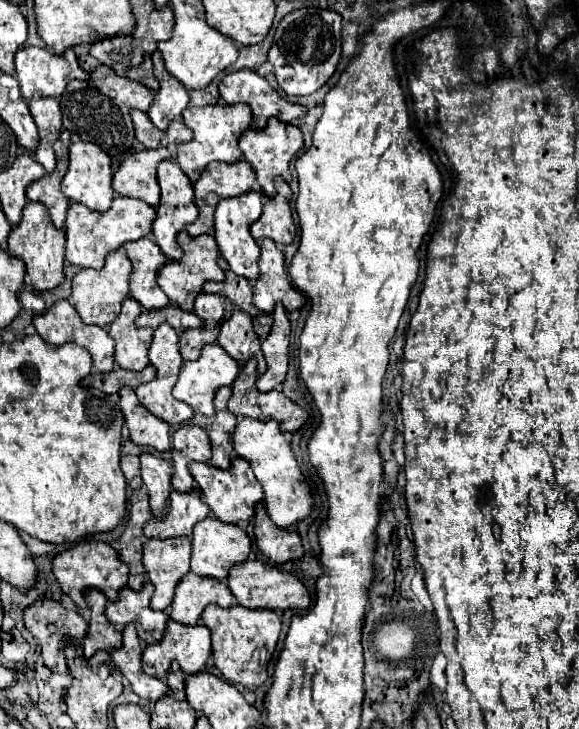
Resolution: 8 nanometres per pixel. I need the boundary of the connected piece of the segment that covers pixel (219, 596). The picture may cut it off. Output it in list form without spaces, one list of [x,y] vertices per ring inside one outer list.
[[[187,573],[177,585],[175,601],[171,605],[171,619],[181,625],[197,625],[207,605],[219,605],[225,609],[233,605],[233,595],[227,581]]]

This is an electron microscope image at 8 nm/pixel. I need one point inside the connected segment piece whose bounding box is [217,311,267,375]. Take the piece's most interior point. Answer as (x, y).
(237, 337)

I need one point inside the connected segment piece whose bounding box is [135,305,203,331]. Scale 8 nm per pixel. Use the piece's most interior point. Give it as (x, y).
(152, 319)

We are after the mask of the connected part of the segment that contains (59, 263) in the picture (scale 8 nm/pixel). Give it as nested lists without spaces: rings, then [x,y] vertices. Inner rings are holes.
[[[27,203],[27,207],[23,209],[23,219],[19,221],[19,225],[15,225],[11,229],[7,251],[13,257],[19,257],[19,259],[25,261],[27,277],[29,277],[35,291],[39,291],[39,293],[51,291],[51,289],[59,287],[65,281],[65,275],[63,275],[65,233],[63,233],[63,229],[53,227],[51,217],[49,217],[49,213],[47,213],[47,209],[43,205]]]

